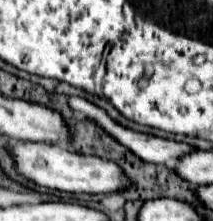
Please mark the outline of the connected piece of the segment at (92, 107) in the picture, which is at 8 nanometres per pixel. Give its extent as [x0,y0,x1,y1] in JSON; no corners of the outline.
[69,97,195,167]

